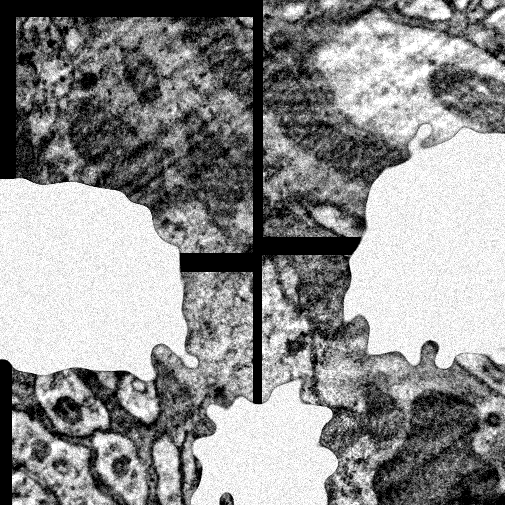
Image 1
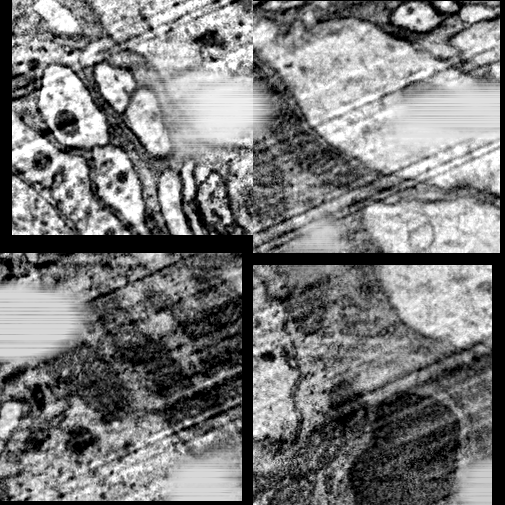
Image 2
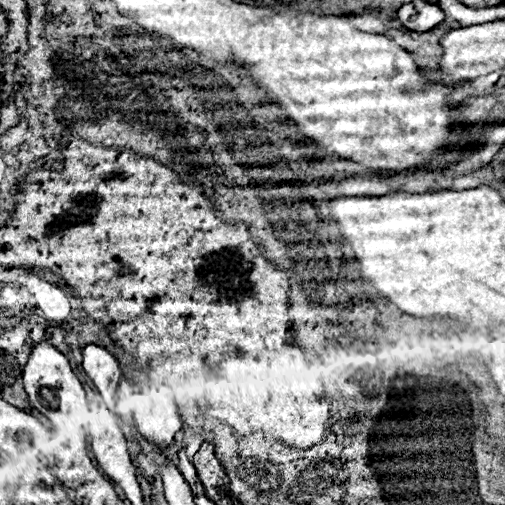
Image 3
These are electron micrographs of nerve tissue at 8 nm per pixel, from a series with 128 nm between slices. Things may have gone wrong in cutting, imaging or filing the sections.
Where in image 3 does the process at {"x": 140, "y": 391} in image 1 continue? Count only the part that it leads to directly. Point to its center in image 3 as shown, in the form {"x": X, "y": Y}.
{"x": 158, "y": 419}

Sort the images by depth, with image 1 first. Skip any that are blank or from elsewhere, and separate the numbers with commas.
1, 2, 3

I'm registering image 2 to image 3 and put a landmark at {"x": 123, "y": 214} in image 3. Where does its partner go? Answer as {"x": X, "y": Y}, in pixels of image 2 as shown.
{"x": 120, "y": 460}

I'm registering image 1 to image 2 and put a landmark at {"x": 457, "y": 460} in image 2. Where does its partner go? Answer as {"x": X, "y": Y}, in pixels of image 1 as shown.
{"x": 480, "y": 450}

